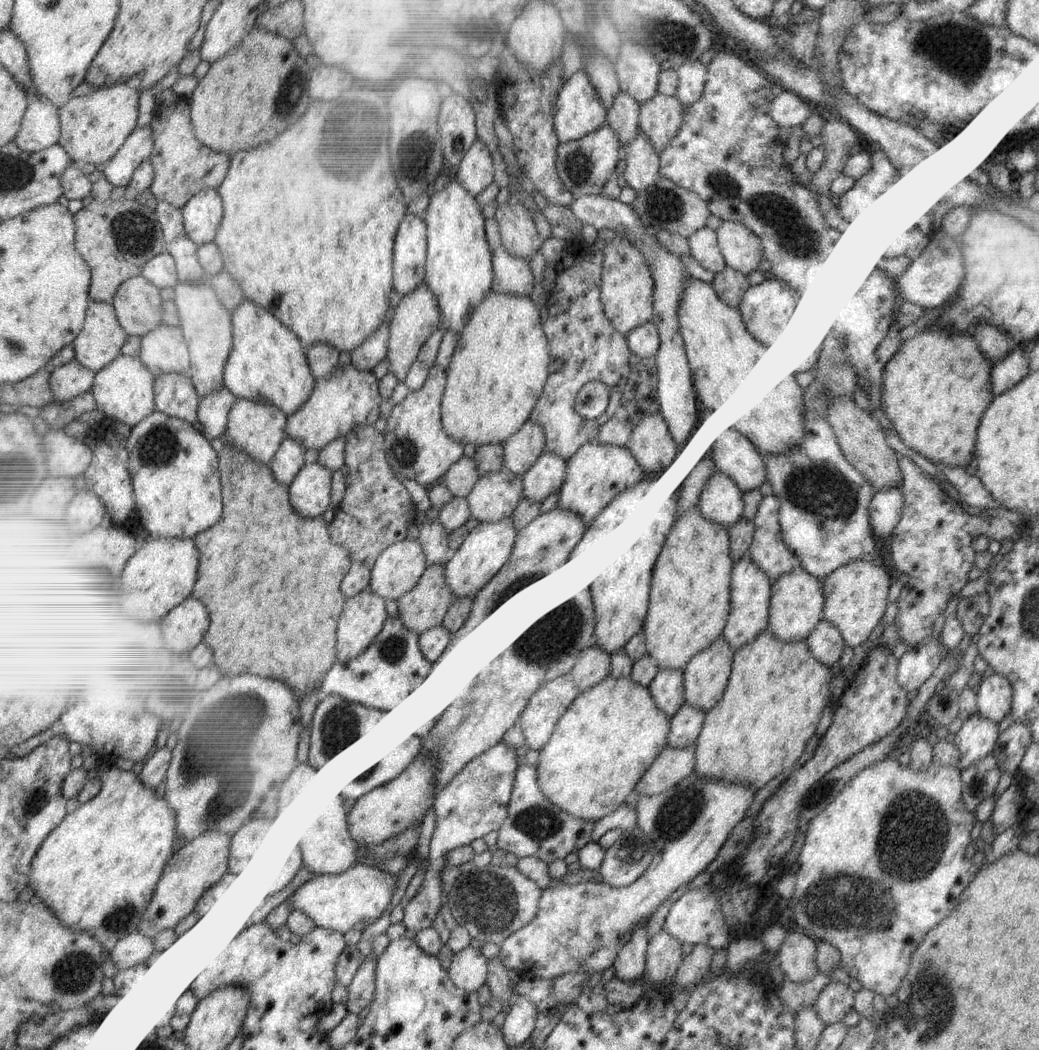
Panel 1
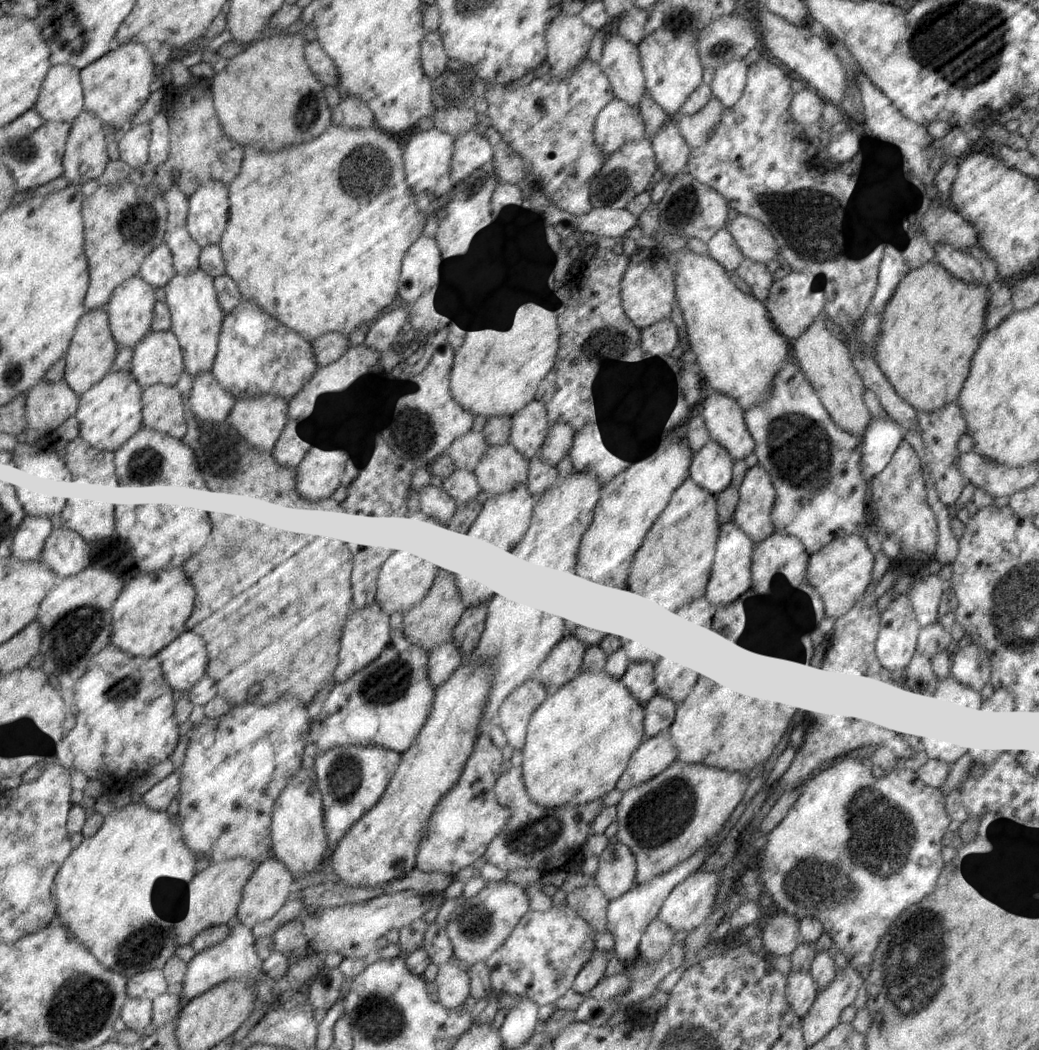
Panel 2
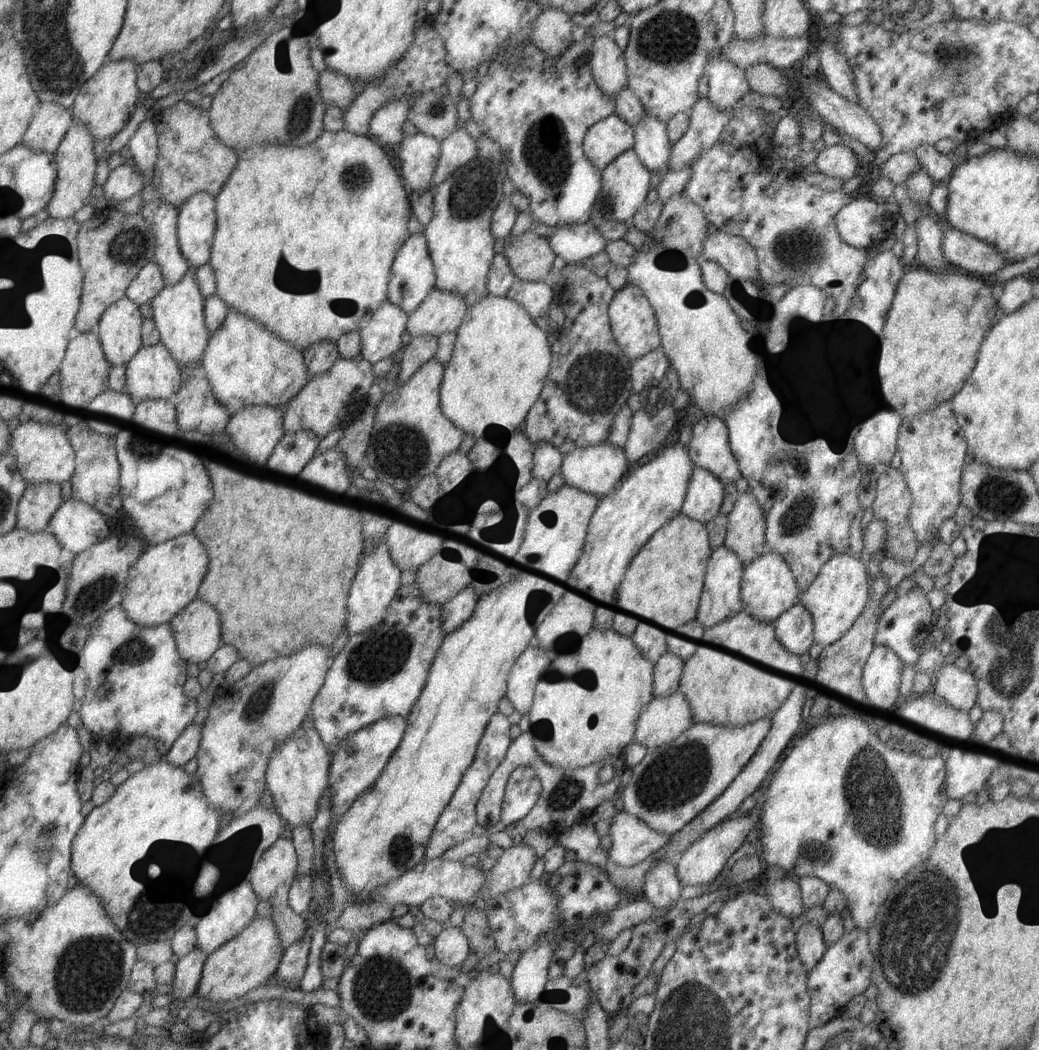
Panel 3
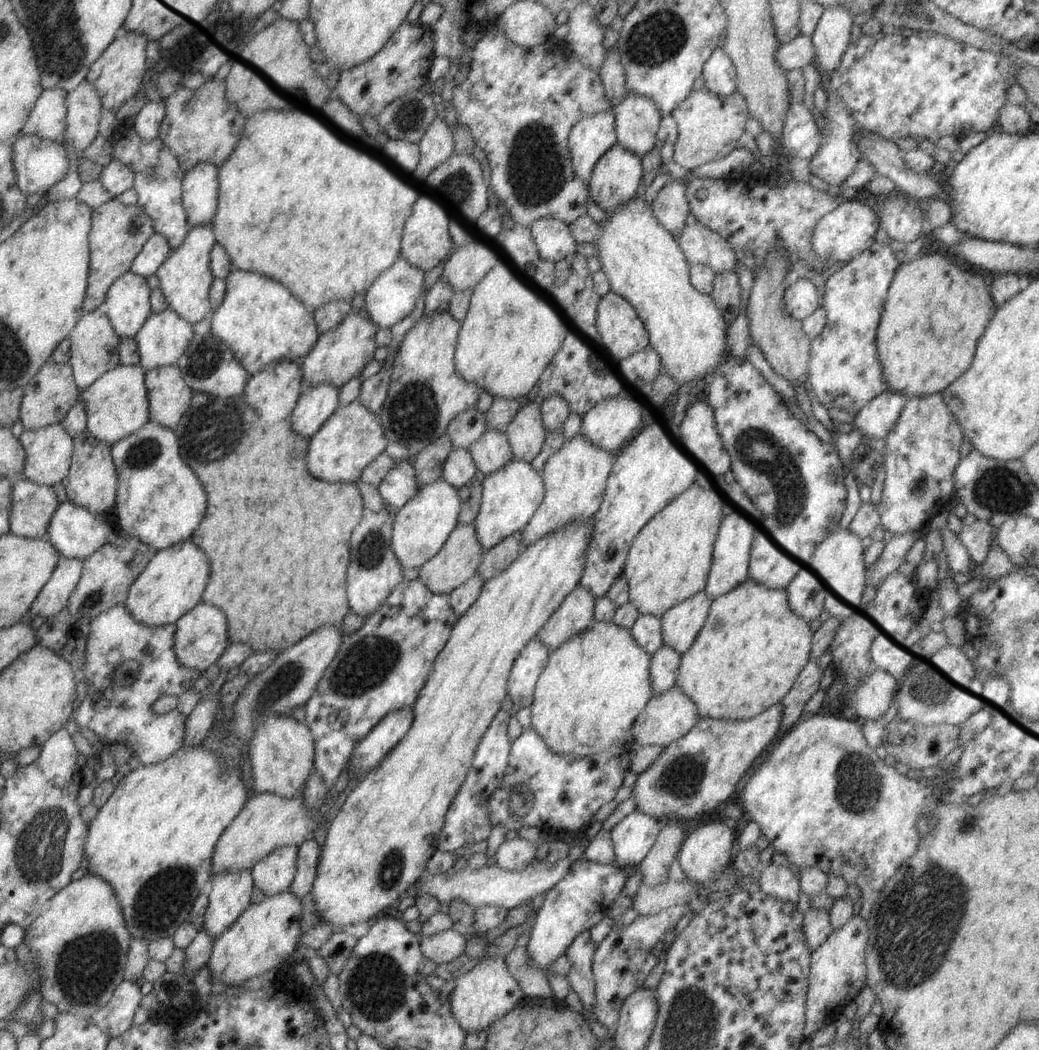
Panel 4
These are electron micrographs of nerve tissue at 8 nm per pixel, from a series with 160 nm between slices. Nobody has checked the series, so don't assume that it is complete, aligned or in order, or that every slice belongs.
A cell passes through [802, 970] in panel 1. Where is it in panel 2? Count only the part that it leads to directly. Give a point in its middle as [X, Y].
[781, 936]

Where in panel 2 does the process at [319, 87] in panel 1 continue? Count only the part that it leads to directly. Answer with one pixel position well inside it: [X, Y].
[352, 112]

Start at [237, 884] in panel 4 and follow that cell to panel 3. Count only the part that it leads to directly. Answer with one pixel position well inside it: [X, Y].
[236, 909]

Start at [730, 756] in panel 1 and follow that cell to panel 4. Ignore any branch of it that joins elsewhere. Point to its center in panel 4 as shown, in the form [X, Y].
[750, 649]

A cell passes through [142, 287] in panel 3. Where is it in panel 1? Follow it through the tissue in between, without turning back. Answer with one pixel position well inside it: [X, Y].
[161, 272]

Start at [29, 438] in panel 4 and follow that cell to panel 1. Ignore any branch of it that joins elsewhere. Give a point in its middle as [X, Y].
[68, 457]

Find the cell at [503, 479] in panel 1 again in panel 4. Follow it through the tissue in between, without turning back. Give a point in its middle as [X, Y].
[491, 451]

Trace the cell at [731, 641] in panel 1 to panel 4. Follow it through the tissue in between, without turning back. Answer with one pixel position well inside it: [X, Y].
[731, 547]

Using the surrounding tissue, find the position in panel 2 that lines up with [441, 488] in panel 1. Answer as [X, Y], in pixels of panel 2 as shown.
[453, 472]

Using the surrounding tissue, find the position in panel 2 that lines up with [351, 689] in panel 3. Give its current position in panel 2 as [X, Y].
[344, 714]

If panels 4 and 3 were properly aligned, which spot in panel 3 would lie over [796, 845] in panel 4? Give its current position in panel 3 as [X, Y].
[794, 841]

